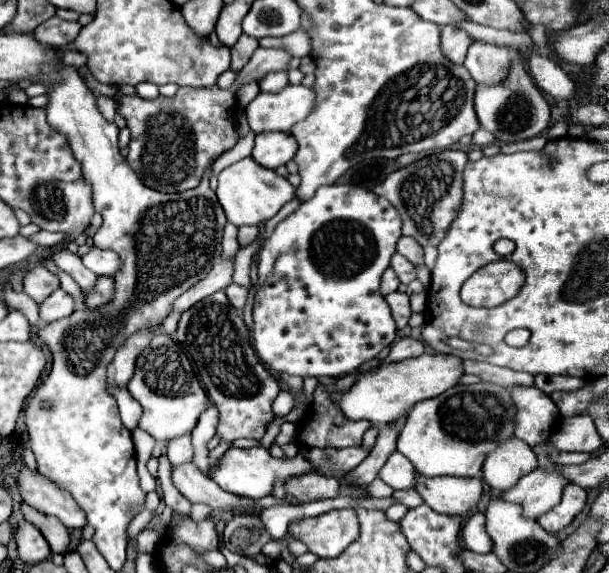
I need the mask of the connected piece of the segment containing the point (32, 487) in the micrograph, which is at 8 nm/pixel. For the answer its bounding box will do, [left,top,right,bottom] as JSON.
[17,465,87,529]

